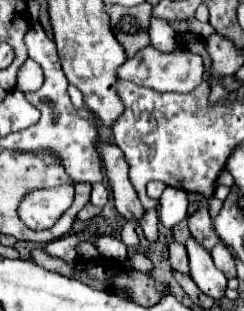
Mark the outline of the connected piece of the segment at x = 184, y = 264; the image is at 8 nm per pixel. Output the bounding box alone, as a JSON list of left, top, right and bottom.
[170,242,188,274]

